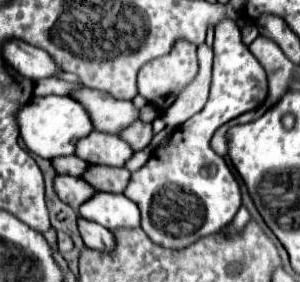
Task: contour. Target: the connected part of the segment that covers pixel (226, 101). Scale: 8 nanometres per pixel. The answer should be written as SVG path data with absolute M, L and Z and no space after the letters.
M225 19L215 27L213 51L213 79L205 107L173 131L171 145L155 149L151 159L131 173L131 181L125 189L125 195L141 211L141 229L155 245L173 251L185 249L233 221L241 207L241 189L225 159L211 149L209 141L221 125L245 111L257 109L267 97L265 69L241 41L237 21Z

